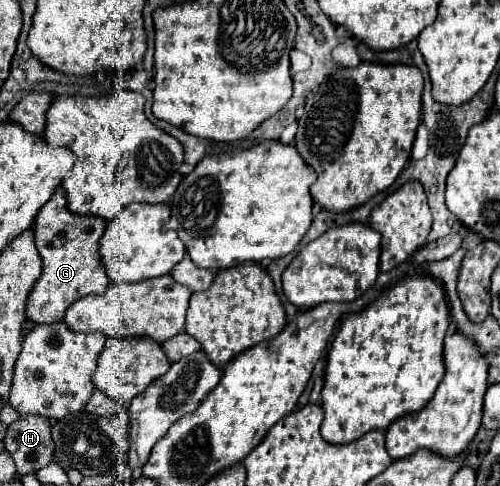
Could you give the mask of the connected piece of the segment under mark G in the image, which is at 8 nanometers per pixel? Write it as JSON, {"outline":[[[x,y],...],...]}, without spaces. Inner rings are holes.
{"outline":[[[59,186],[51,200],[39,210],[35,218],[35,246],[43,258],[43,274],[35,282],[29,300],[27,316],[33,322],[59,322],[65,310],[79,298],[95,292],[105,292],[109,278],[99,254],[99,238],[107,222],[93,216],[77,216],[67,208],[67,196]],[[83,224],[89,224],[87,228]]]}

